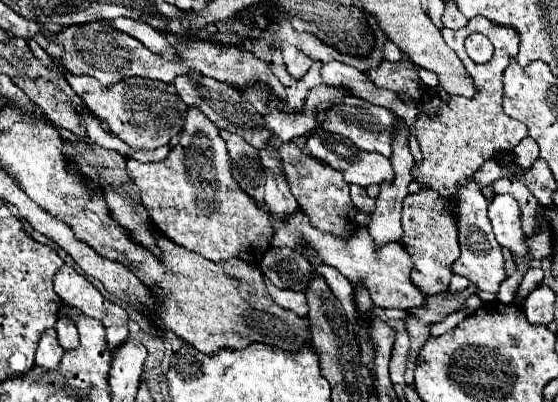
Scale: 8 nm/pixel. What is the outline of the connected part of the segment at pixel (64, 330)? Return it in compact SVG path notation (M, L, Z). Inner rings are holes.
M63 314L59 316L59 320L57 320L57 324L55 324L55 332L57 332L59 346L61 346L65 352L71 352L71 350L75 350L75 346L79 346L77 326L75 326L73 320L65 318Z

